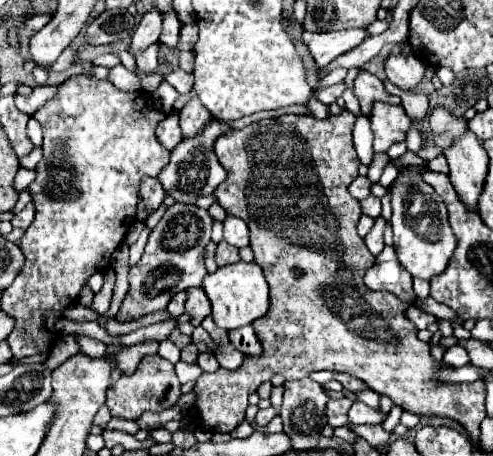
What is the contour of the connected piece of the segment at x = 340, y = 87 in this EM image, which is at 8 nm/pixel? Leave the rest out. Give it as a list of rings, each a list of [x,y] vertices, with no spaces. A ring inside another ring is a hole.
[[[340,82],[336,86],[328,86],[328,88],[322,88],[322,90],[314,92],[314,96],[316,96],[316,100],[322,100],[324,104],[330,104],[330,102],[334,102],[334,100],[342,96],[344,88],[346,88],[346,84]]]

